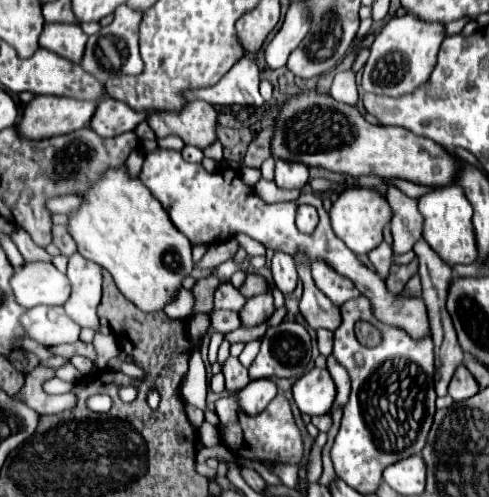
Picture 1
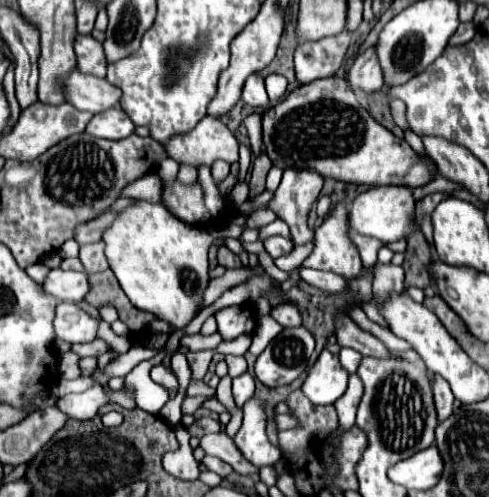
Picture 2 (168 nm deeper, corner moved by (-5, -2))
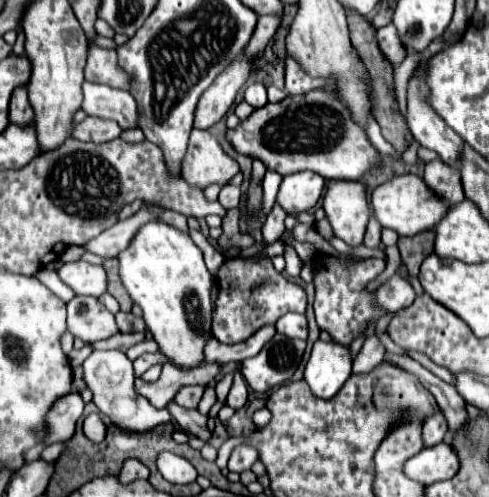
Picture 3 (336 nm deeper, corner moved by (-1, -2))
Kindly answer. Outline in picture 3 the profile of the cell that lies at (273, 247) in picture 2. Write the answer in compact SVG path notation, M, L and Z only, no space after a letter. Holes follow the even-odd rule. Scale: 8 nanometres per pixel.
M275 206L275 208L271 210L271 214L267 216L267 222L265 222L263 230L261 230L263 240L265 240L267 244L277 242L277 240L283 236L283 232L285 232L283 218L285 218L285 216L287 216L287 214L283 212L283 208L281 208L281 206Z

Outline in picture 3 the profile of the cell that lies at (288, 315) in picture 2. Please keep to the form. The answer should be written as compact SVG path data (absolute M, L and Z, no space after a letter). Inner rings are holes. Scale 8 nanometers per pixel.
M285 314L277 322L277 332L287 338L307 338L307 318L303 314Z

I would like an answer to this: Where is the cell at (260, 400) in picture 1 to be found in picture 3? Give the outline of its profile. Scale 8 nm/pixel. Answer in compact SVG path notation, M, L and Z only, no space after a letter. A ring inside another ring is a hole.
M239 444L235 446L235 450L231 452L229 458L229 470L231 472L245 472L251 470L251 466L259 460L259 452L251 446L251 444Z

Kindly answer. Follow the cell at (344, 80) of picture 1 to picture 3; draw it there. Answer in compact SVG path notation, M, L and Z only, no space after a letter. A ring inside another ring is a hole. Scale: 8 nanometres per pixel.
M393 24L383 26L383 28L377 30L377 44L379 44L379 50L385 56L385 60L391 62L393 66L399 66L403 62L403 58L407 56Z

